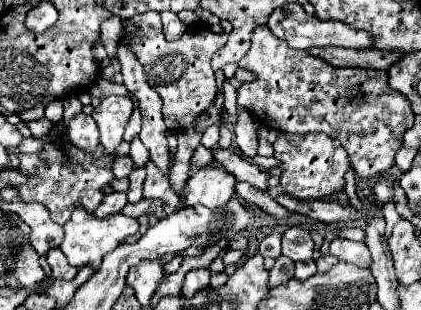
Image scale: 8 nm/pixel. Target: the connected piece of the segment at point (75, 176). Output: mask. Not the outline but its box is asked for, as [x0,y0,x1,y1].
[16,133,114,225]

